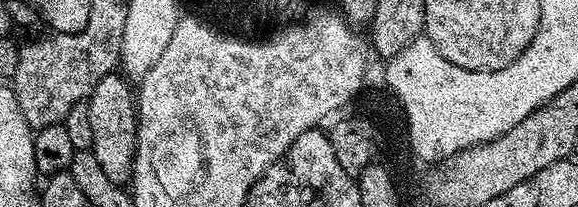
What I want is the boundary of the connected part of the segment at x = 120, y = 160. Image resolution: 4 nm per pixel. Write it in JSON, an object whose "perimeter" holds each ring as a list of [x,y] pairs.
{"perimeter":[[[117,72],[107,75],[96,83],[96,87],[90,92],[88,98],[88,115],[92,115],[92,147],[90,152],[96,155],[97,161],[100,162],[101,169],[107,173],[108,179],[112,183],[125,186],[134,176],[134,152],[138,142],[138,111],[136,108],[136,93],[132,88],[131,82],[125,76],[118,77]]]}

